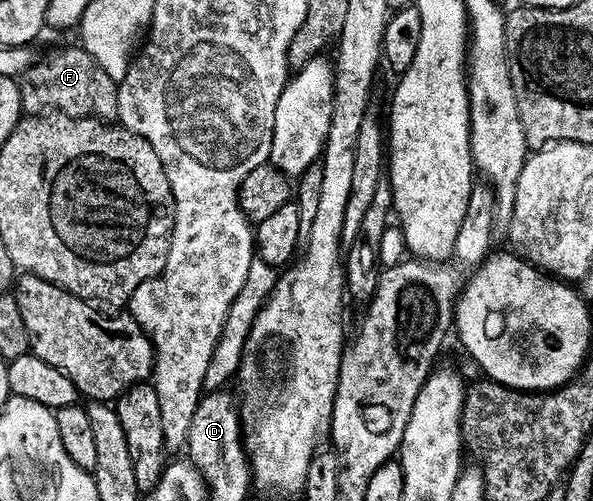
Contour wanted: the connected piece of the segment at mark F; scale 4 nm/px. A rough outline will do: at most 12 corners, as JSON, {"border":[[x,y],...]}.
{"border":[[81,46],[17,79],[23,111],[118,117],[116,80]]}

